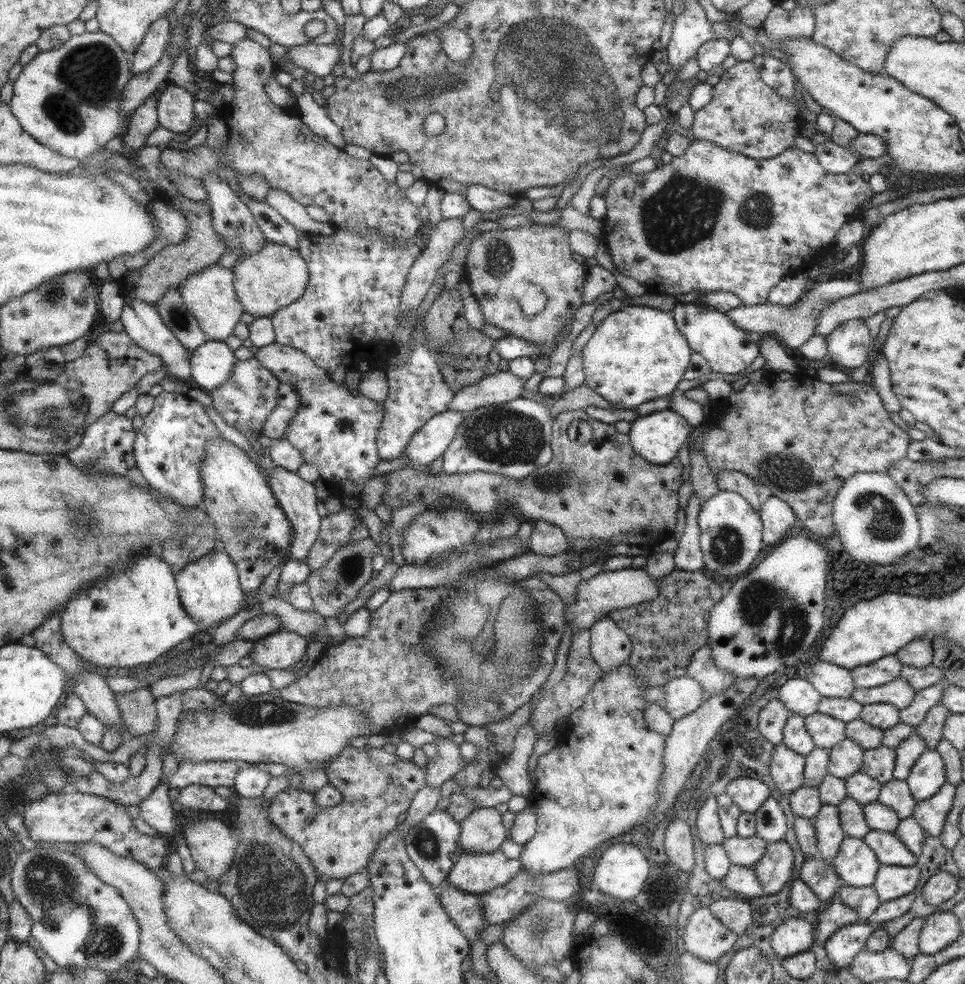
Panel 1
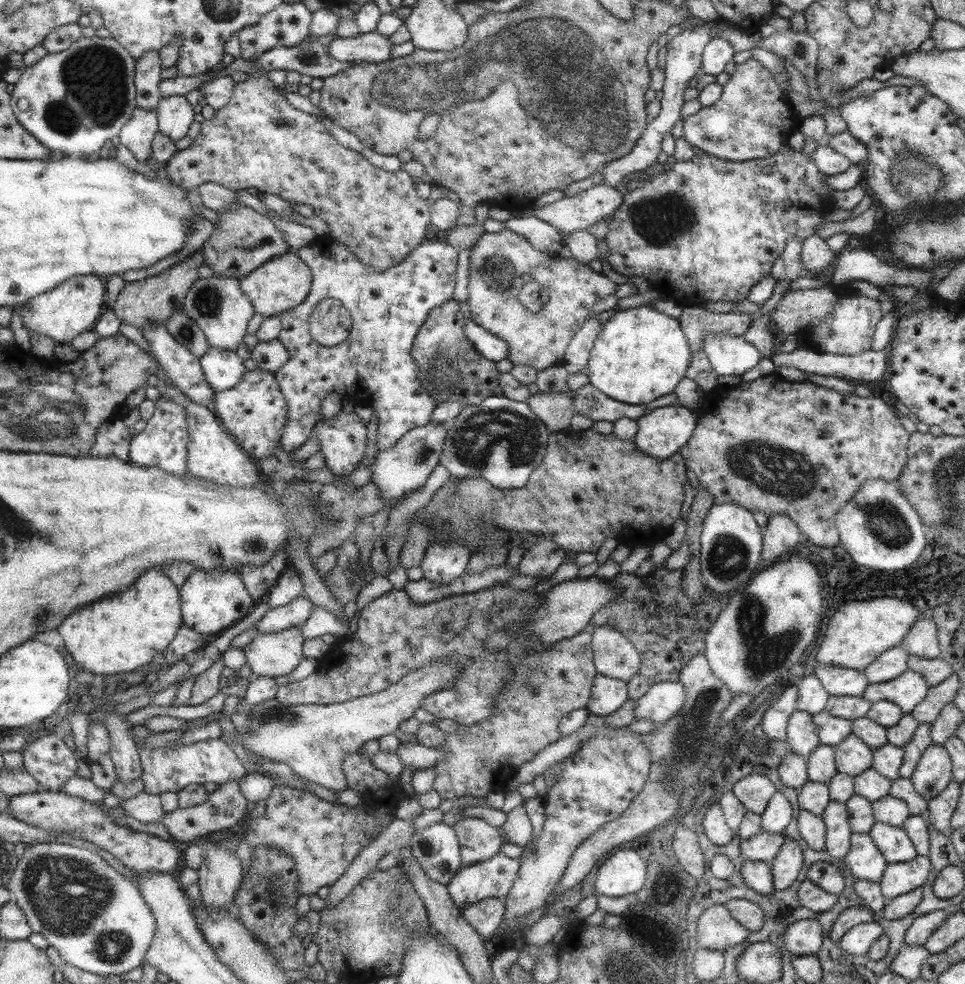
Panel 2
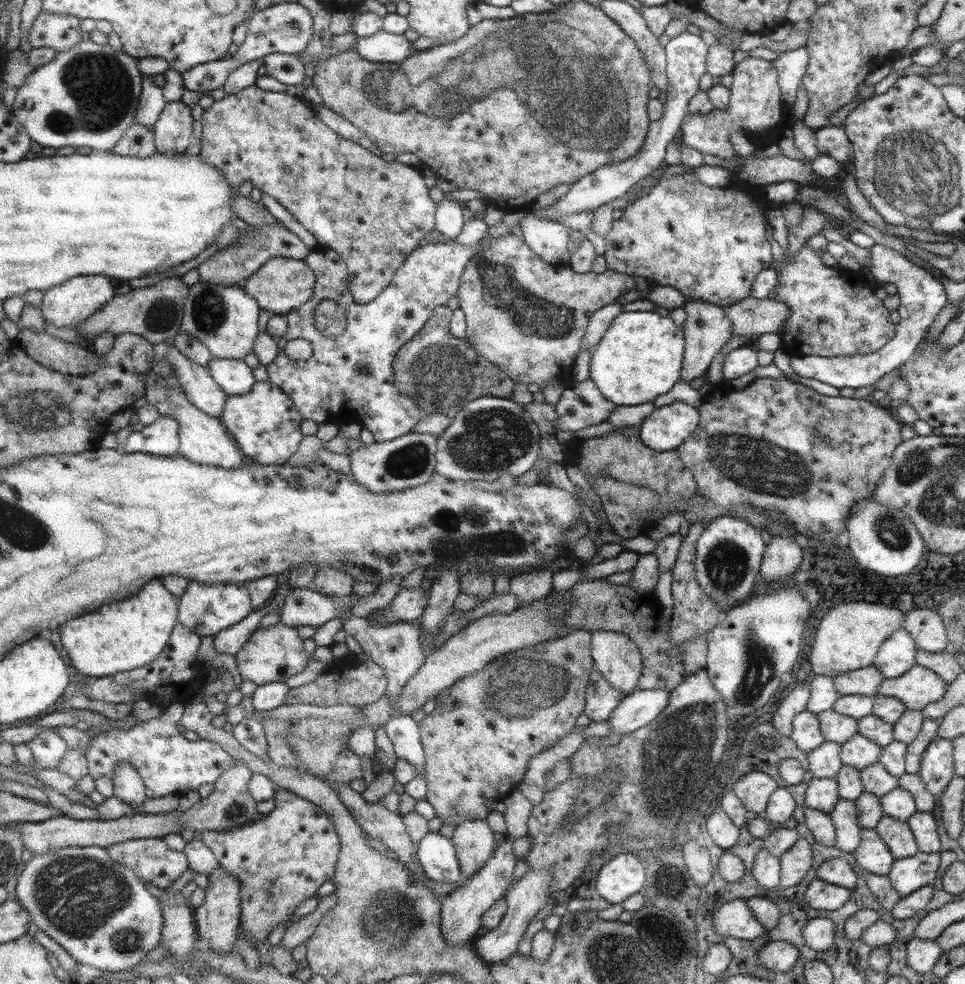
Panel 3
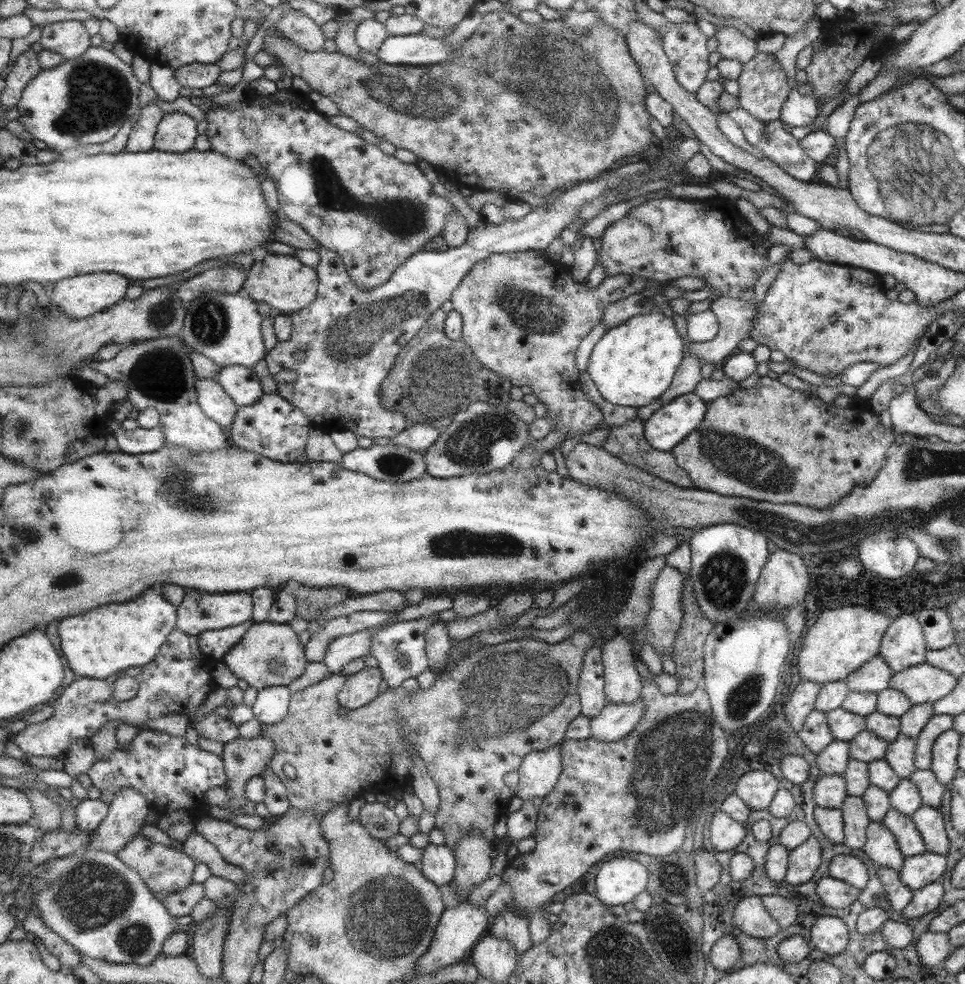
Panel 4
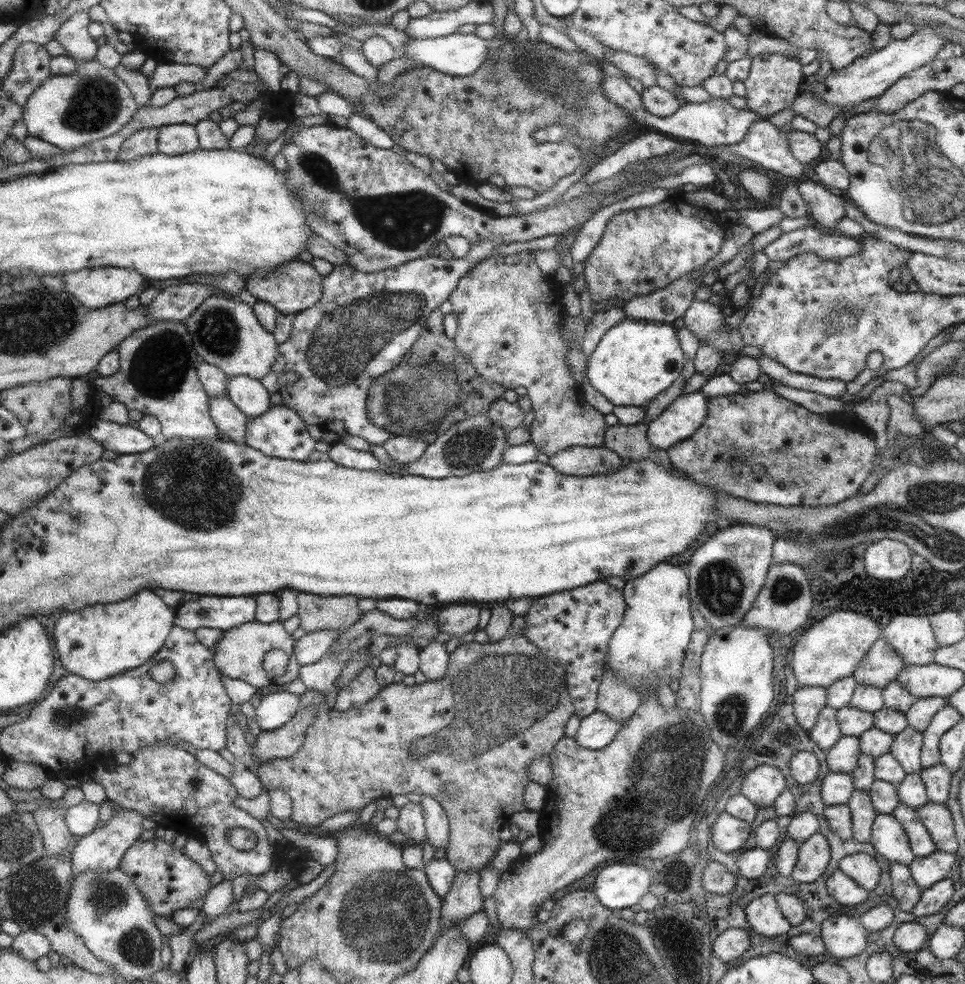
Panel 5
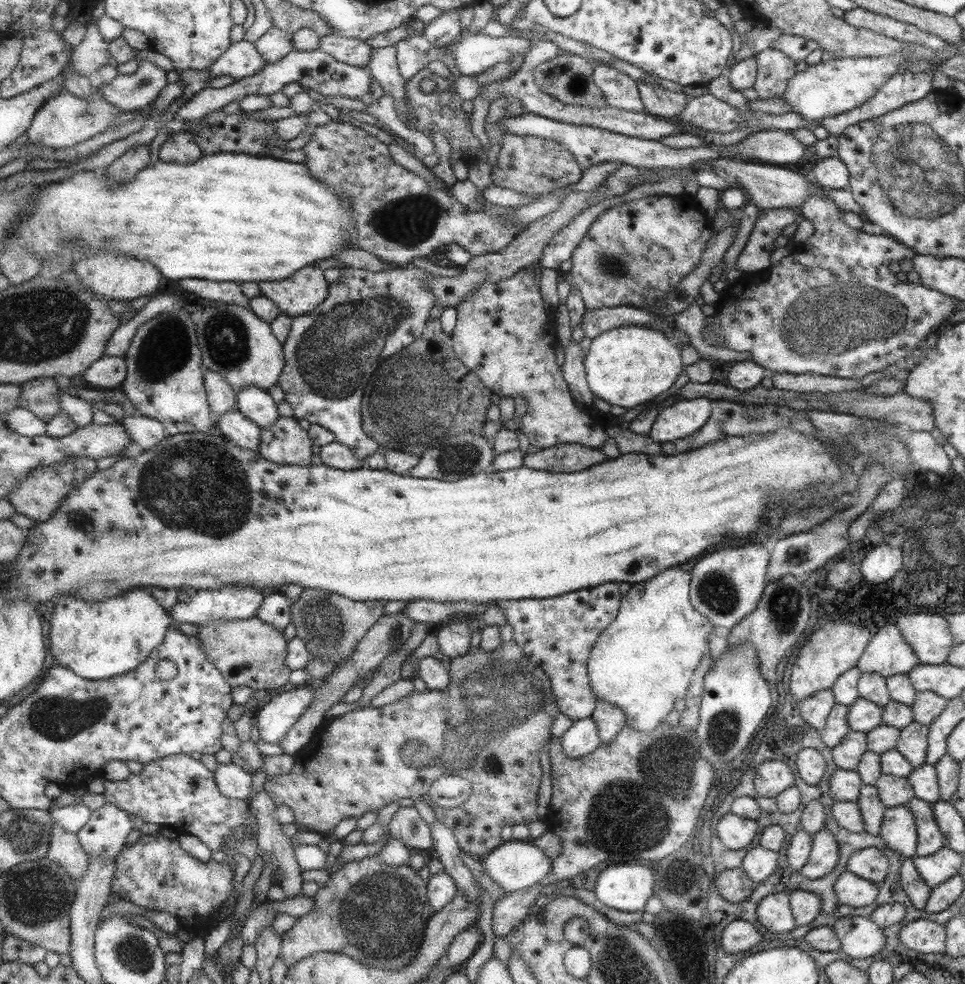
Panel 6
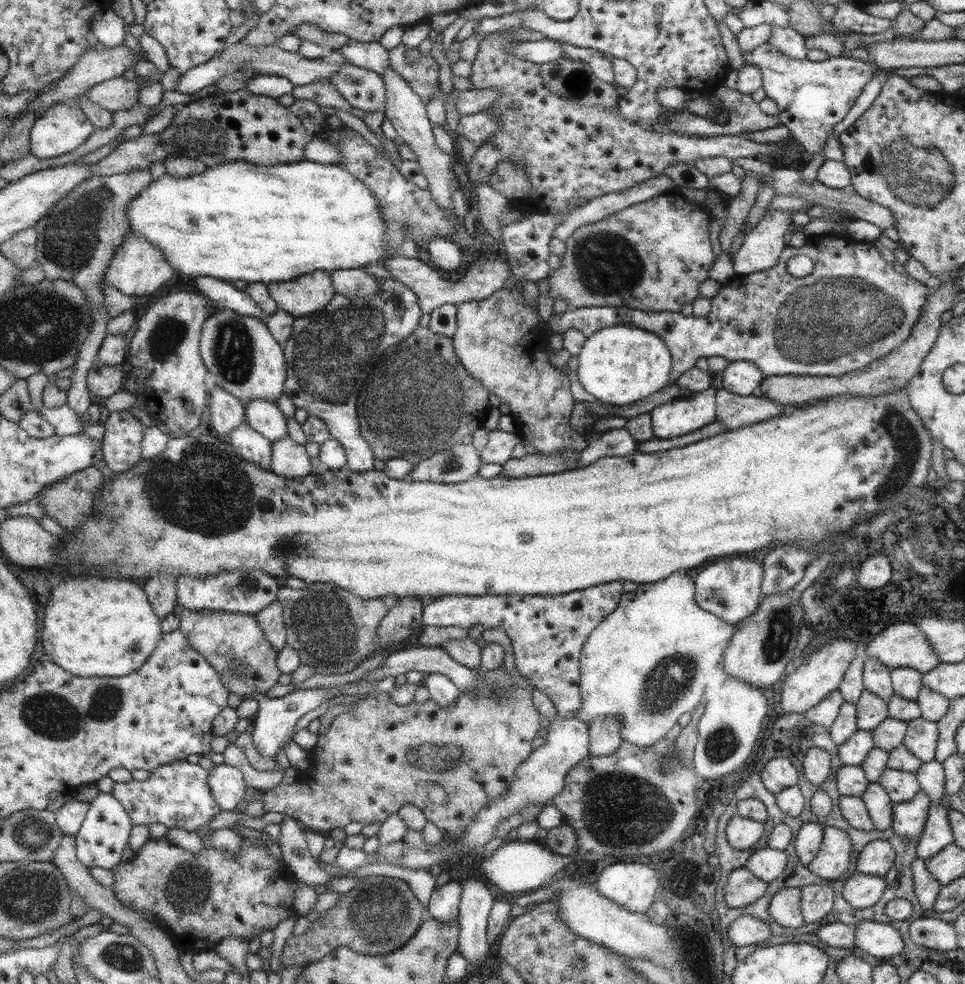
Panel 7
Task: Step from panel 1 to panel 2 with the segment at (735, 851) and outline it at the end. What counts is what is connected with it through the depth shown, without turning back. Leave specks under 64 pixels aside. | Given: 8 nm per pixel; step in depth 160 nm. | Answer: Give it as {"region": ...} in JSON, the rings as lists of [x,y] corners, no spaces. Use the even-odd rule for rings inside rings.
{"region":[[[761,830],[747,840],[740,840],[739,855],[743,861],[756,860],[769,865],[773,857],[778,854],[779,848],[783,846],[783,840],[785,840],[784,834],[767,833]]]}

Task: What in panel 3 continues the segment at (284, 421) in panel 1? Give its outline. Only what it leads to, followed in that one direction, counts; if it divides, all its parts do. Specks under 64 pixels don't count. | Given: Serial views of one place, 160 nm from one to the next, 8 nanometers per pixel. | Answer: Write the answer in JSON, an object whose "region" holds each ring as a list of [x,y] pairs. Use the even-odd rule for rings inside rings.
{"region":[[[501,221],[497,222],[488,228],[488,233],[480,238],[473,248],[463,248],[453,240],[435,244],[427,241],[425,245],[418,246],[408,254],[403,264],[396,270],[395,276],[389,281],[389,286],[381,290],[380,294],[366,305],[355,302],[348,266],[342,256],[327,247],[319,245],[314,248],[304,261],[316,274],[315,294],[307,304],[286,314],[289,330],[287,334],[278,338],[279,357],[267,366],[268,380],[280,386],[285,394],[293,399],[304,420],[311,420],[316,424],[333,423],[342,430],[345,425],[355,421],[359,428],[365,428],[373,435],[374,442],[387,442],[412,433],[413,427],[421,422],[424,413],[411,397],[400,393],[401,390],[394,385],[393,361],[395,361],[397,351],[420,332],[425,322],[432,317],[435,308],[444,307],[447,300],[456,295],[465,265],[476,250],[484,247],[491,239],[507,233],[517,234],[518,224],[508,227]],[[323,300],[335,300],[337,304],[347,308],[347,331],[341,337],[327,338],[321,335],[321,331],[317,331],[315,327],[315,309]],[[295,338],[303,338],[312,344],[314,353],[308,360],[293,360],[283,353],[287,342]]]}

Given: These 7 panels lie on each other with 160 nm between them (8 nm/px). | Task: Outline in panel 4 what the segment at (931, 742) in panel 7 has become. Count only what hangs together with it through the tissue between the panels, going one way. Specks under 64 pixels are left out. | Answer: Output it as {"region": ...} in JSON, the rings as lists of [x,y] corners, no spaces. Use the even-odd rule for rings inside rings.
{"region":[[[900,734],[893,742],[888,743],[882,759],[901,780],[908,779],[915,770],[915,767],[913,767],[913,755],[914,739]]]}

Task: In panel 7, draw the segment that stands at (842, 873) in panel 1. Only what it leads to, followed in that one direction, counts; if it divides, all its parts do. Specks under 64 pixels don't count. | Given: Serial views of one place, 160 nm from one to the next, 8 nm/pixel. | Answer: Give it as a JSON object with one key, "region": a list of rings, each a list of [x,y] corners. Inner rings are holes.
{"region":[[[923,791],[917,792],[916,797],[911,801],[893,803],[889,829],[897,837],[913,841],[918,840],[924,830],[931,805],[929,796],[925,795]]]}

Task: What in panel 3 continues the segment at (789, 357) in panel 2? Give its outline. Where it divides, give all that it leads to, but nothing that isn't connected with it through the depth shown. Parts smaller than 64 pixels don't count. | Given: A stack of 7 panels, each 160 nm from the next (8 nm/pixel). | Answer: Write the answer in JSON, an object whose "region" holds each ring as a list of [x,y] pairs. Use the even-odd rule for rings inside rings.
{"region":[[[874,244],[868,249],[870,252],[870,266],[866,266],[867,275],[878,286],[893,284],[897,288],[899,297],[899,322],[894,329],[894,335],[873,354],[855,354],[855,356],[804,356],[790,358],[789,365],[795,374],[803,378],[810,378],[824,382],[833,388],[861,388],[871,386],[875,381],[891,372],[893,368],[903,365],[914,355],[919,342],[924,338],[928,327],[946,304],[945,291],[941,283],[933,275],[932,270],[919,265],[913,265],[901,253],[883,245]]]}

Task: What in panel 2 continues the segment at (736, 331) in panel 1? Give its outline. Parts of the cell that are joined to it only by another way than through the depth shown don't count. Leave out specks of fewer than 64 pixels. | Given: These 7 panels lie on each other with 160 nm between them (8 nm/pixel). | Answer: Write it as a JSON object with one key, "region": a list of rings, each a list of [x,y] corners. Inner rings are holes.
{"region":[[[707,334],[702,347],[710,368],[717,376],[743,375],[759,362],[757,350],[740,336]]]}

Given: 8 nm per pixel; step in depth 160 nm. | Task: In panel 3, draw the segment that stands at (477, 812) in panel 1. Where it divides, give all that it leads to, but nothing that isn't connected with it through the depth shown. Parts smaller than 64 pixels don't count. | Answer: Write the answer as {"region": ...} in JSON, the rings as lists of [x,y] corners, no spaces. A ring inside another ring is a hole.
{"region":[[[484,820],[461,822],[451,836],[462,879],[475,874],[495,850],[495,836]]]}

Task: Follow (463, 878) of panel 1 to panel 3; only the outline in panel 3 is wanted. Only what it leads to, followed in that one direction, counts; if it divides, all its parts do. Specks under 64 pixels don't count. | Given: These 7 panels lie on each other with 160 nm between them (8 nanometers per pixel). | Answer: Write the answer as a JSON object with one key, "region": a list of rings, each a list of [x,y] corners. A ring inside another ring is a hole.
{"region":[[[507,839],[475,874],[461,879],[458,887],[446,895],[440,896],[442,935],[448,945],[466,946],[471,944],[475,938],[474,932],[481,926],[481,914],[487,912],[493,902],[504,897],[512,878],[514,878],[515,864],[519,860],[513,856],[512,846],[513,840]]]}

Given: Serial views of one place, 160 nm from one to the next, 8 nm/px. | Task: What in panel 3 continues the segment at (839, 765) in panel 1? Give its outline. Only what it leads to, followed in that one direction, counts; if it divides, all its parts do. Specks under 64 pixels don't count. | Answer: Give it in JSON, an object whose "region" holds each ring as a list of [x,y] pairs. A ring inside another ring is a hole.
{"region":[[[858,732],[840,746],[839,758],[842,765],[861,771],[876,762],[881,749]]]}

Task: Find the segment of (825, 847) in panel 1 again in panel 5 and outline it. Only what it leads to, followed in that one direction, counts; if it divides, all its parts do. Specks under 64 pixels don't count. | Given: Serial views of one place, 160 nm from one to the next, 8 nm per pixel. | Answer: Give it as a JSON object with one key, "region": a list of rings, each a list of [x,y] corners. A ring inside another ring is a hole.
{"region":[[[853,790],[846,806],[852,814],[852,838],[857,843],[868,843],[871,825],[877,813],[873,811],[868,792]]]}

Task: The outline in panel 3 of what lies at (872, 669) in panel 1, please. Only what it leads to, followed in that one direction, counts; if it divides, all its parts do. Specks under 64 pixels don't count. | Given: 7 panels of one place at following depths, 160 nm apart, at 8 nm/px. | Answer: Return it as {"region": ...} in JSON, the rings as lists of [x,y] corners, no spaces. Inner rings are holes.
{"region":[[[901,627],[880,645],[872,665],[880,671],[881,678],[900,677],[916,664],[916,643]]]}

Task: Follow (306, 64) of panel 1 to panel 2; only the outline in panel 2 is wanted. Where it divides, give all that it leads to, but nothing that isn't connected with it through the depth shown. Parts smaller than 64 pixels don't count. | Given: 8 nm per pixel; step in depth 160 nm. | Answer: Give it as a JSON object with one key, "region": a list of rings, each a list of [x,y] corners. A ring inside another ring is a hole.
{"region":[[[373,31],[366,32],[365,34],[359,33],[357,38],[334,37],[326,49],[328,50],[328,54],[341,62],[351,61],[359,63],[361,60],[365,60],[366,63],[380,63],[389,59],[390,48],[392,46],[393,44],[390,43],[387,36],[381,36]]]}

